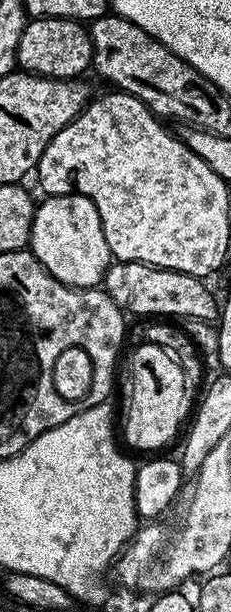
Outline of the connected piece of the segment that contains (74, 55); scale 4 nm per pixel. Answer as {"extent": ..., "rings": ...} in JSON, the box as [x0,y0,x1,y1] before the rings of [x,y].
{"extent":[17,19,94,79],"rings":[[[30,19],[26,28],[20,33],[20,45],[18,46],[17,66],[30,75],[43,75],[49,79],[77,79],[85,76],[85,71],[91,70],[94,62],[92,53],[92,41],[90,32],[85,22],[76,19]]]}

